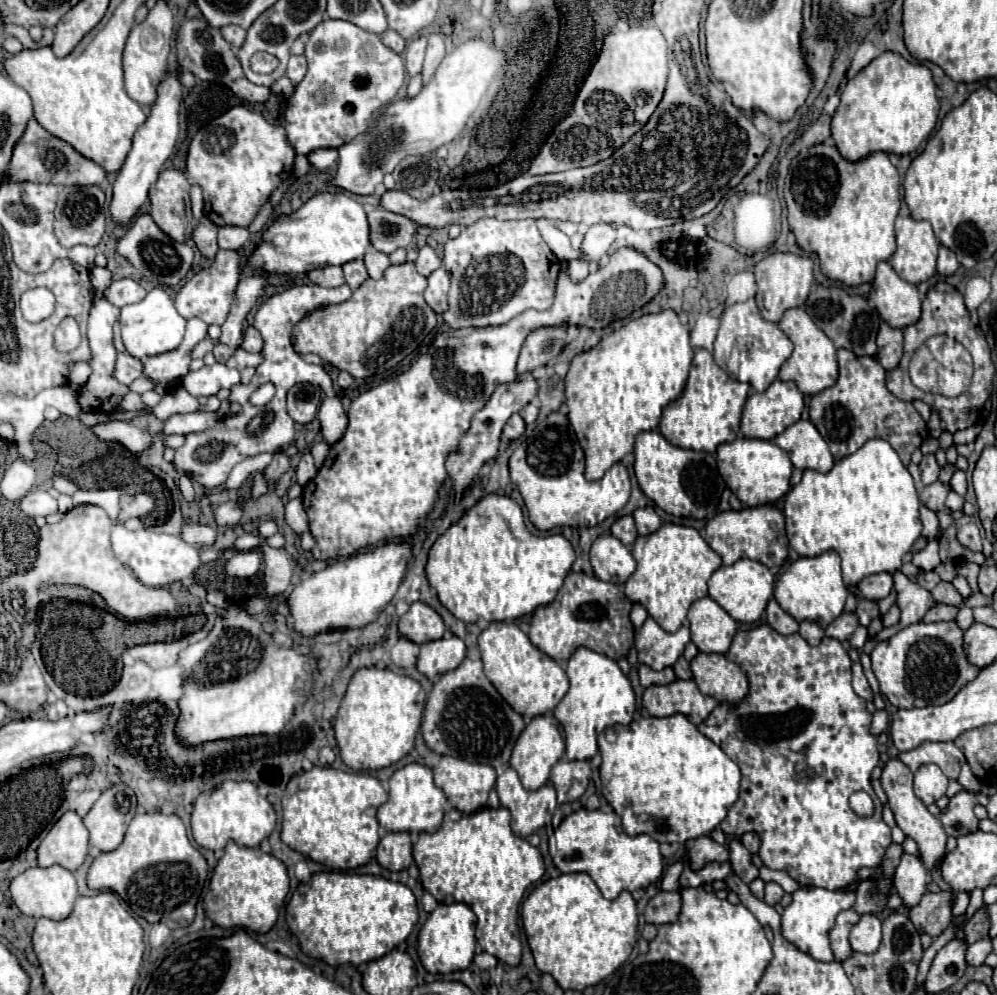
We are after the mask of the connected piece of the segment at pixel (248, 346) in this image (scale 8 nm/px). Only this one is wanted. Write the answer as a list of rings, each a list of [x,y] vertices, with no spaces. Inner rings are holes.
[[[249,327],[241,347],[245,351],[249,351],[249,353],[261,353],[261,349],[263,349],[263,337],[261,337],[261,333],[255,327]]]

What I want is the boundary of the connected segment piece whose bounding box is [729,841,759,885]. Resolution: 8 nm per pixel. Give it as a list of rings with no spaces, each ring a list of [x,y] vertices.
[[[731,841],[729,853],[731,853],[731,867],[743,883],[749,885],[751,881],[755,881],[759,877],[759,869],[753,865],[751,853],[739,841]]]

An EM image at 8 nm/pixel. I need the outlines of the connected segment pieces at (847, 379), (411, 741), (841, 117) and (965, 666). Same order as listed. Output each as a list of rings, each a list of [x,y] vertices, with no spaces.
[[[847,349],[837,351],[839,379],[833,387],[817,393],[811,399],[811,423],[827,441],[833,457],[839,461],[863,447],[869,439],[885,439],[897,451],[905,467],[911,463],[911,453],[921,447],[925,437],[925,421],[911,401],[893,397],[885,387],[885,369],[875,357],[857,357]]]
[[[359,669],[335,715],[335,739],[341,759],[353,771],[375,771],[403,759],[415,747],[415,735],[425,709],[425,691],[405,675],[389,669]]]
[[[887,51],[843,85],[841,103],[831,121],[831,137],[847,161],[859,161],[867,153],[879,151],[909,155],[929,139],[937,125],[937,113],[939,101],[931,71]]]
[[[955,621],[909,625],[891,639],[879,643],[871,653],[871,661],[881,693],[899,709],[943,705],[981,671],[979,667],[967,663],[963,651],[963,631]]]

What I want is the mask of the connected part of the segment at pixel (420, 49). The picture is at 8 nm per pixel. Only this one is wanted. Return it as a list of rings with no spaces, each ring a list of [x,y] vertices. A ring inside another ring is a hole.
[[[417,37],[407,45],[403,59],[405,59],[405,69],[407,69],[409,77],[415,77],[421,73],[423,59],[425,59],[425,45],[427,45],[425,37]]]

